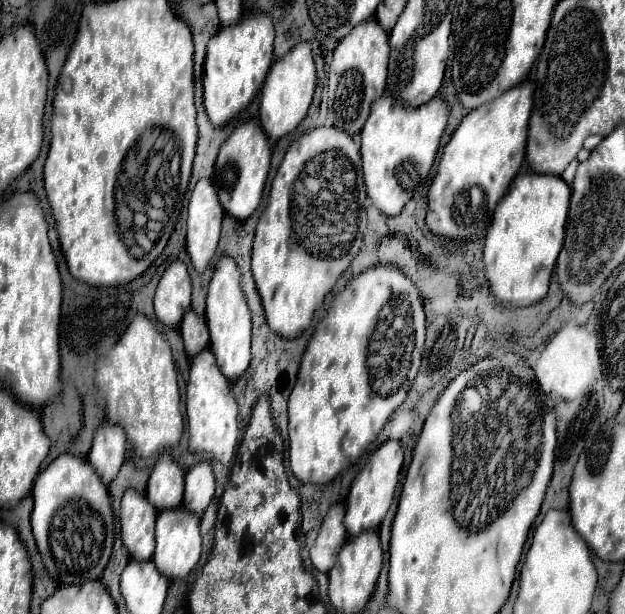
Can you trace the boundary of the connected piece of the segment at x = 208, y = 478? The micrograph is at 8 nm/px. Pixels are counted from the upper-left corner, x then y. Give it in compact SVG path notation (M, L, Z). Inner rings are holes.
M201 461L195 467L191 467L185 475L183 507L197 515L203 515L213 495L215 495L215 477L211 465L207 461Z

